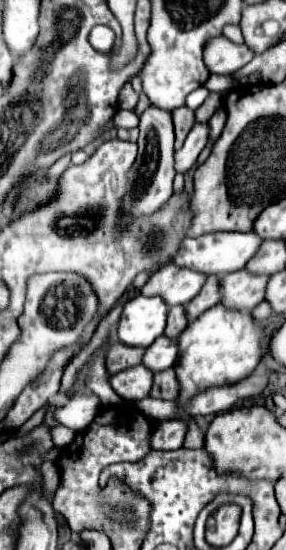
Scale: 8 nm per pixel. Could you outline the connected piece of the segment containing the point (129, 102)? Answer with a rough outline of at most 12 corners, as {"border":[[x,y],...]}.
{"border":[[130,82],[120,90],[118,104],[134,110],[138,94]]}

